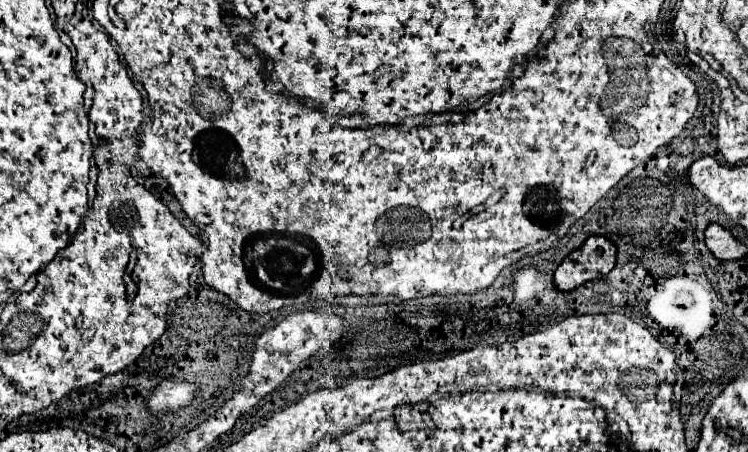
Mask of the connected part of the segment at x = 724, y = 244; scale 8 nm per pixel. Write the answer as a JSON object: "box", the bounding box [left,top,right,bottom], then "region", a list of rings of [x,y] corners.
{"box":[706,224,730,260],"region":[[[710,224],[706,228],[706,246],[718,260],[730,260],[730,232],[720,224]]]}

